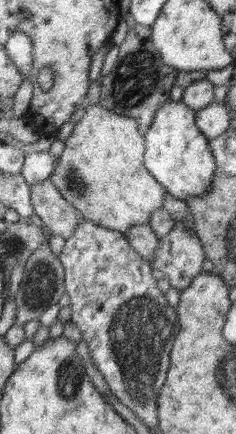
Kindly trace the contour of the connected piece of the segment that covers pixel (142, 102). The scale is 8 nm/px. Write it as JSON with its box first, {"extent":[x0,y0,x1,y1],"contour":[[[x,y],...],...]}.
{"extent":[98,23,178,135],"contour":[[[136,23],[128,30],[126,37],[115,66],[100,84],[98,103],[119,116],[135,119],[138,122],[138,131],[144,135],[149,130],[158,108],[170,100],[172,84],[178,70],[162,61],[152,42],[151,27]]]}

